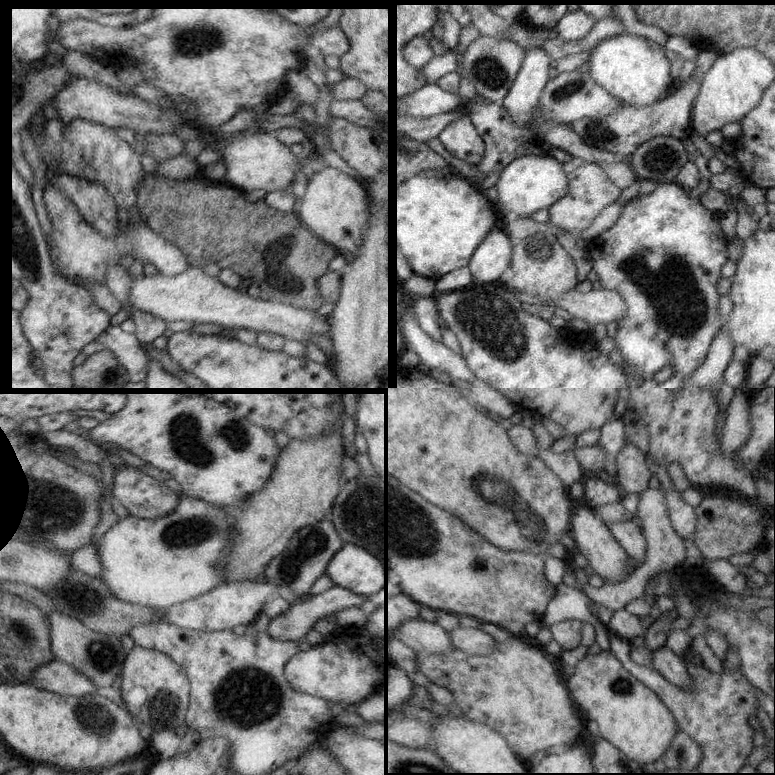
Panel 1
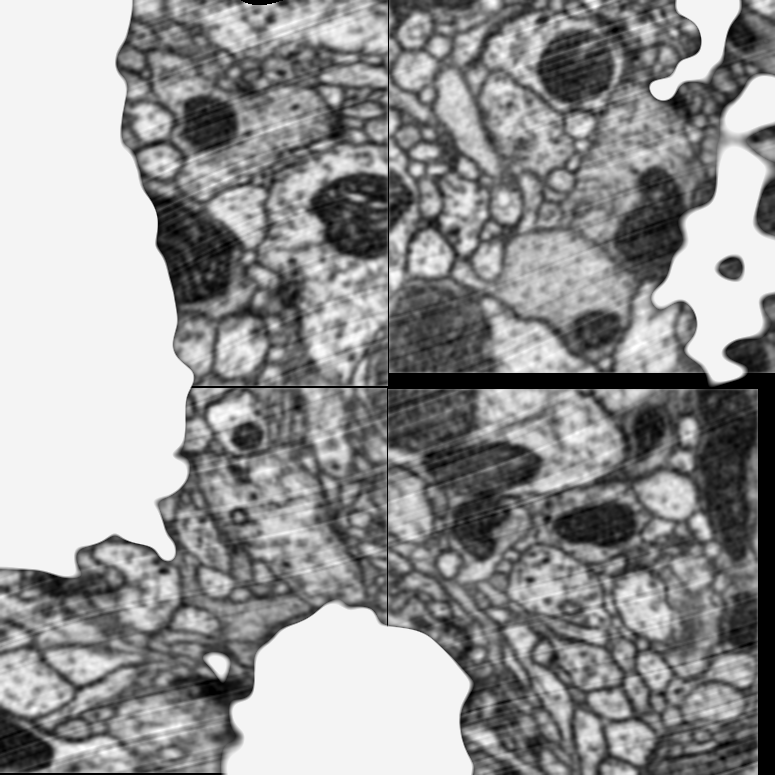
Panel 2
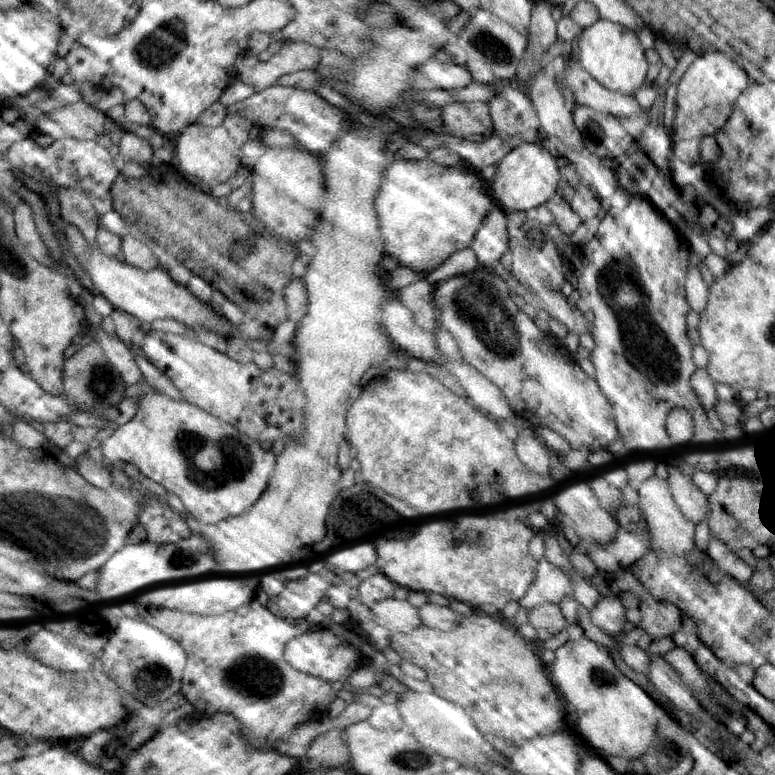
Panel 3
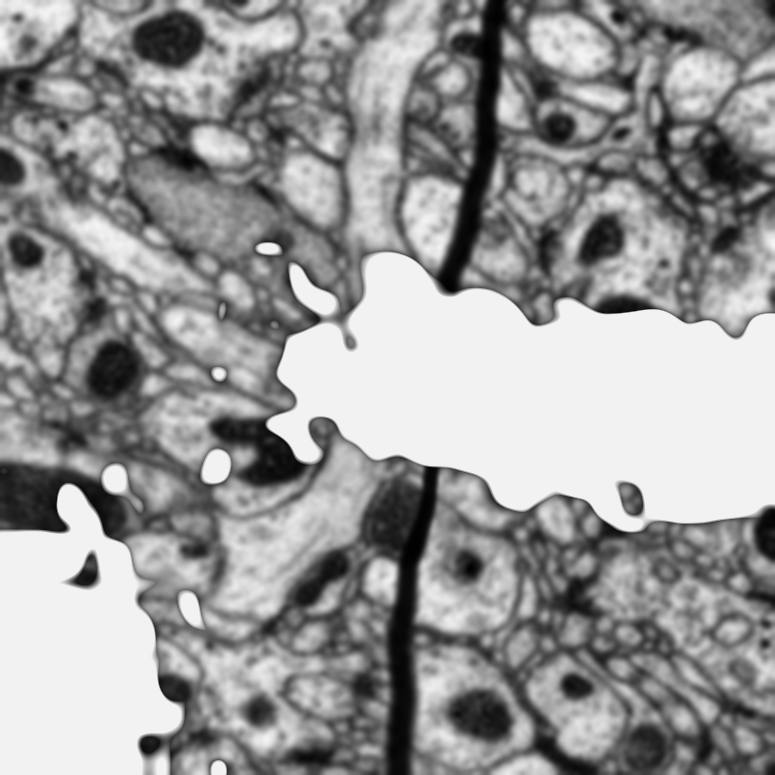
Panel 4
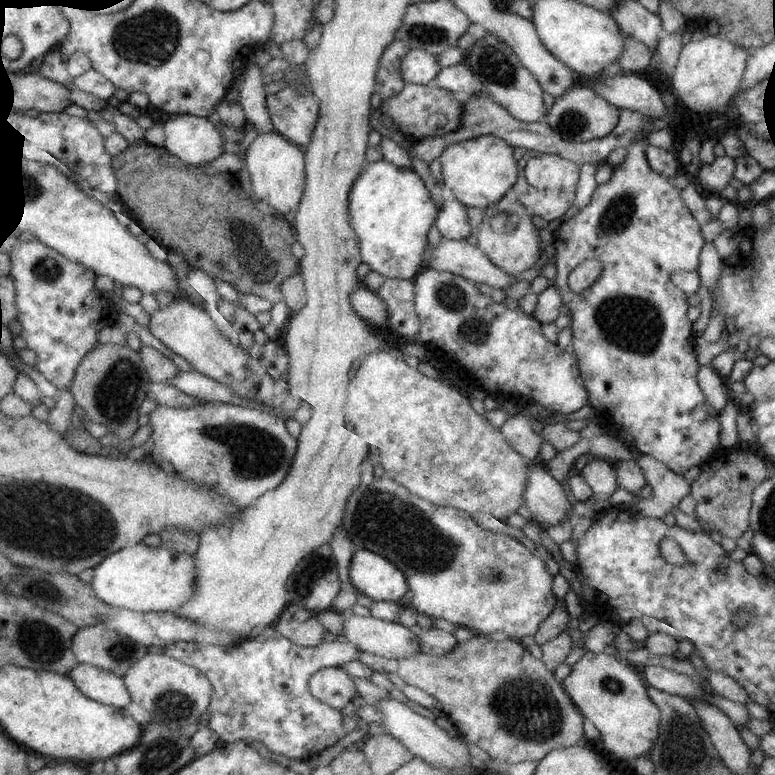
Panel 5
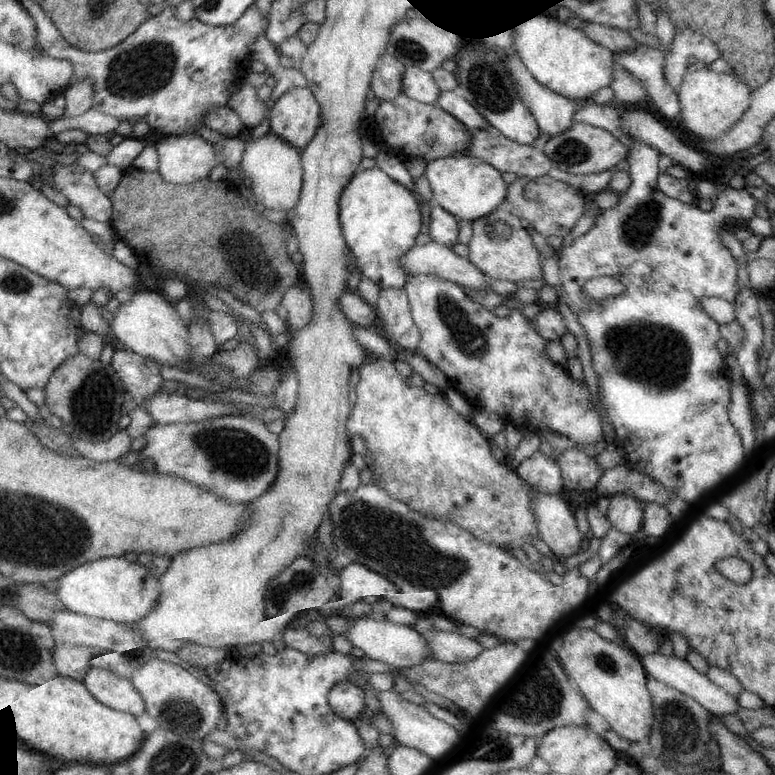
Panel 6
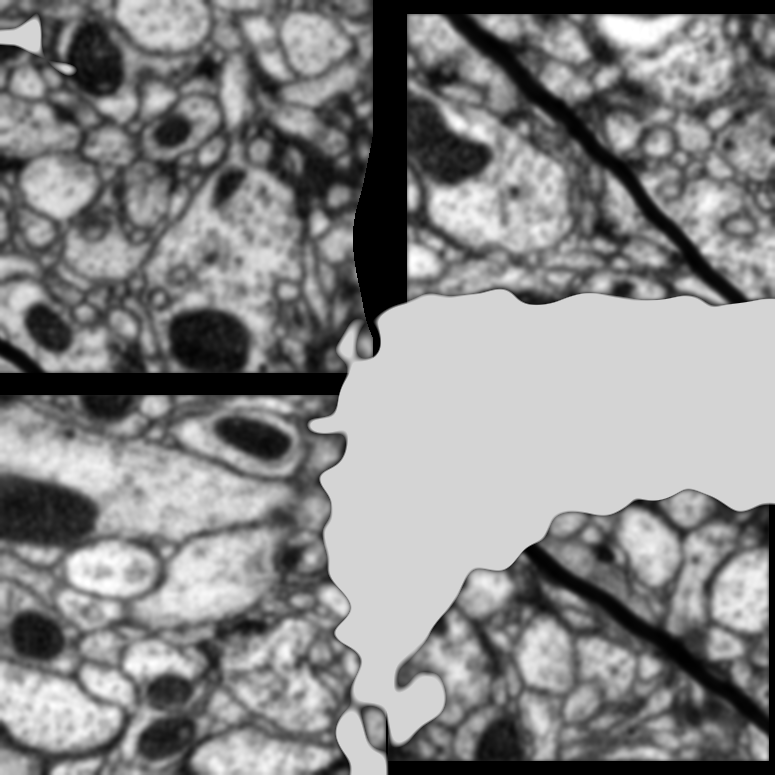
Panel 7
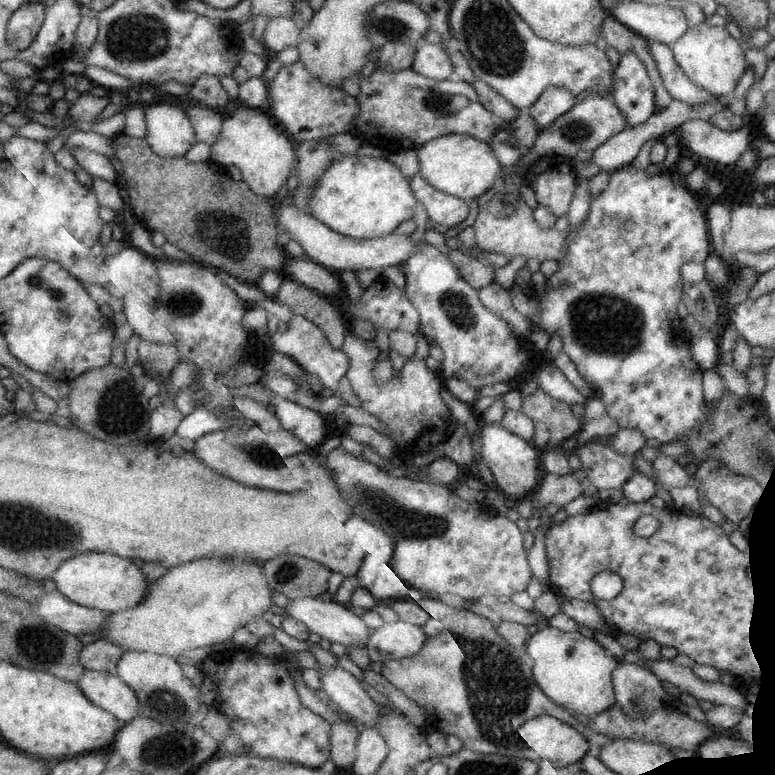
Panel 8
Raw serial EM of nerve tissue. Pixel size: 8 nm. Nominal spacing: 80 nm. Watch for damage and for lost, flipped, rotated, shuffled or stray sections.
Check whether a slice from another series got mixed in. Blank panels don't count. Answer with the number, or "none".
2

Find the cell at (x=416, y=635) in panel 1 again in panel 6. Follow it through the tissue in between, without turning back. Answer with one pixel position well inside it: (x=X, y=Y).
(x=400, y=646)

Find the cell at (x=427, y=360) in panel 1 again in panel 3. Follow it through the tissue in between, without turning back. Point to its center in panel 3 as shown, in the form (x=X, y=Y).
(x=416, y=344)

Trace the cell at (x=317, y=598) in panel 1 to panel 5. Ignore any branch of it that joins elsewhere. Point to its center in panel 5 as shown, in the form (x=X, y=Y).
(x=309, y=633)

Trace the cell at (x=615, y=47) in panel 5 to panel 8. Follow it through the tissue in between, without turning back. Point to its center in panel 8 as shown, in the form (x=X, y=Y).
(x=556, y=8)

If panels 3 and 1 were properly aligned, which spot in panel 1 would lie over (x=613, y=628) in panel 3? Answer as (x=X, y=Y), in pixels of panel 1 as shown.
(x=623, y=635)

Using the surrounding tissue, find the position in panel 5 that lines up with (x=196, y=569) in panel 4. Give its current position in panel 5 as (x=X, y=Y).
(x=191, y=576)

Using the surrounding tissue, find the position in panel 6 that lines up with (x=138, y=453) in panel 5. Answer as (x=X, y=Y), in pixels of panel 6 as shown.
(x=118, y=461)

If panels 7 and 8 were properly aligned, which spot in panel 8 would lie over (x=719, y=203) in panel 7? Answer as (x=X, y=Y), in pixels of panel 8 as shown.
(x=694, y=544)

